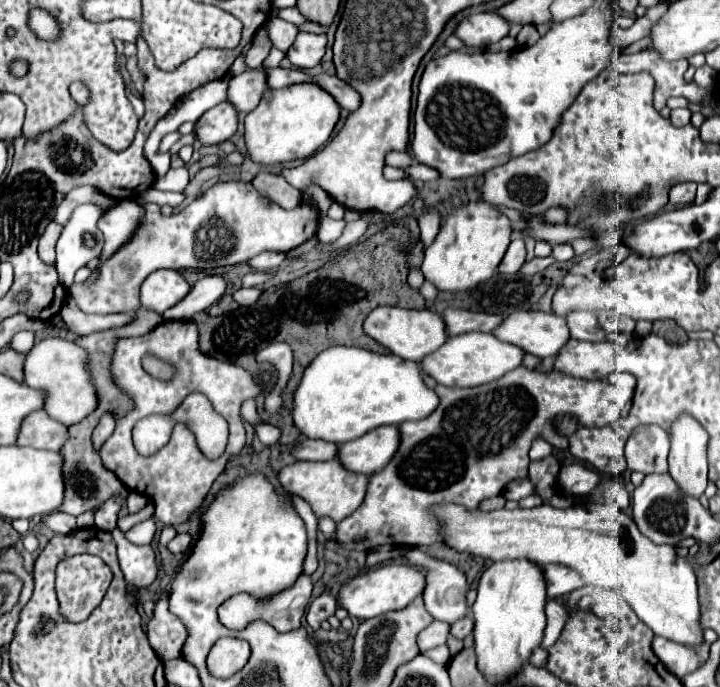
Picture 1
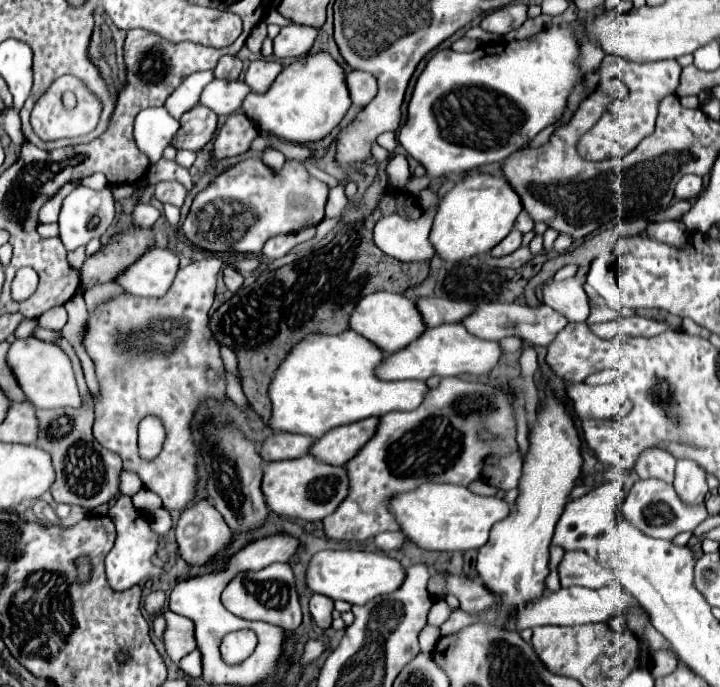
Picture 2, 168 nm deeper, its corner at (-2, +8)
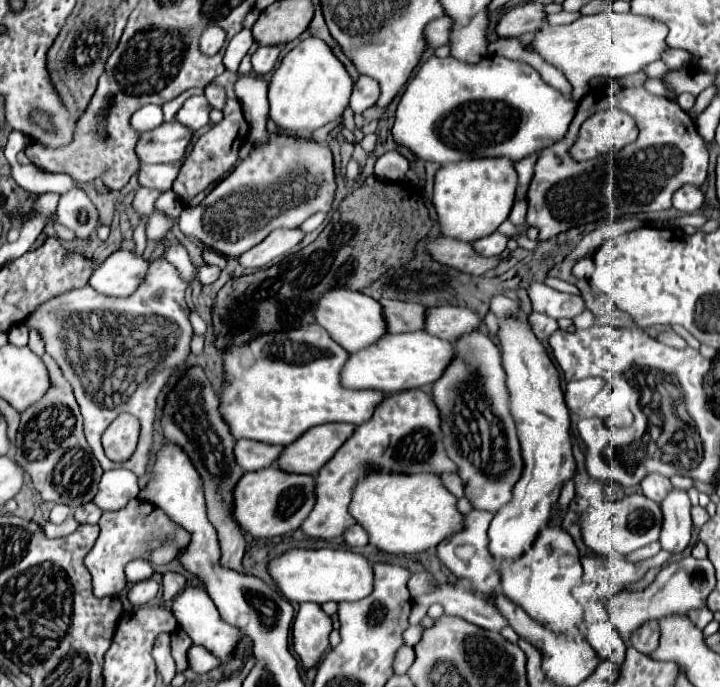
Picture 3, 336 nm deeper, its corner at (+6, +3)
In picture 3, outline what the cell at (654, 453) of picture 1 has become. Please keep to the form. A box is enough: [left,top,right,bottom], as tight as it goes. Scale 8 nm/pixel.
[641,475,673,503]

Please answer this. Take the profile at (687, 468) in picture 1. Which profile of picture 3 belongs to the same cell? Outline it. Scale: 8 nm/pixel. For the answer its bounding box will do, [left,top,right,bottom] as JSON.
[659,489,691,555]

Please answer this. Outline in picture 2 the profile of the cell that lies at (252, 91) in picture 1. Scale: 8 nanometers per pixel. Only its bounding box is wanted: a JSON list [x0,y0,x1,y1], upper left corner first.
[199,80,249,114]

